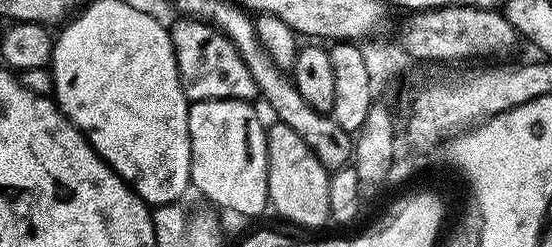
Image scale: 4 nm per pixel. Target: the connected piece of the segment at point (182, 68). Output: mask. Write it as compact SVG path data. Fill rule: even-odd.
M181 16L178 19L177 23L172 23L169 35L175 48L181 86L184 88L185 96L189 99L190 103L219 100L220 98L256 99L258 93L255 80L251 80L251 72L247 68L247 64L243 64L239 52L233 47L227 35L221 33L217 27L210 26L208 22L200 22L197 18Z

